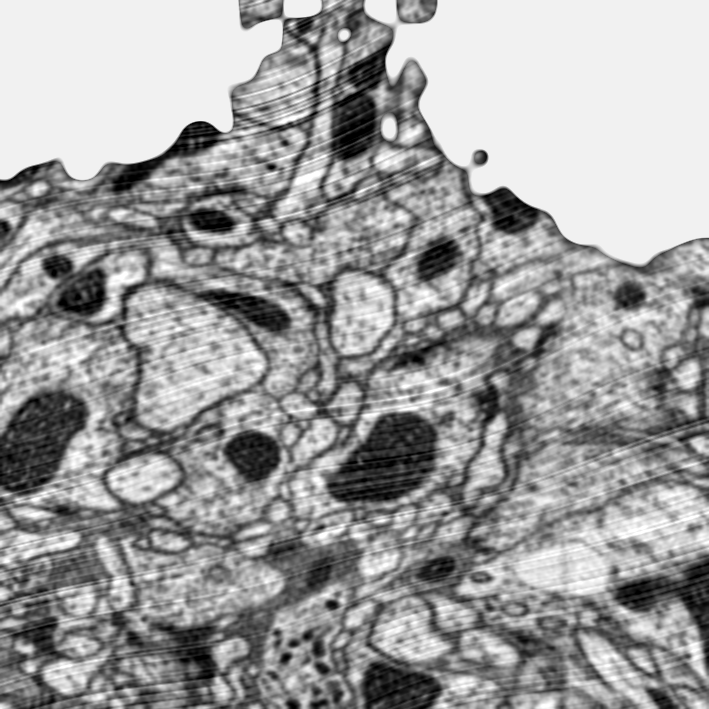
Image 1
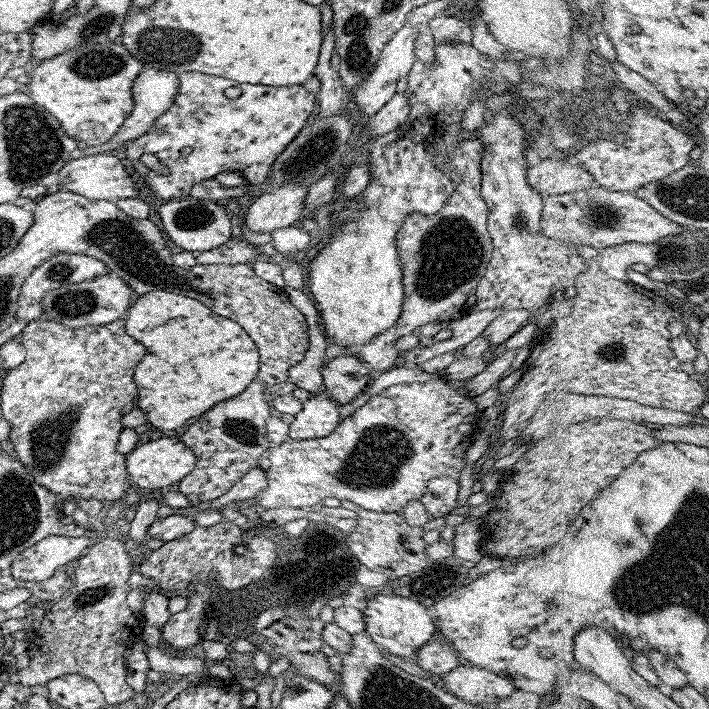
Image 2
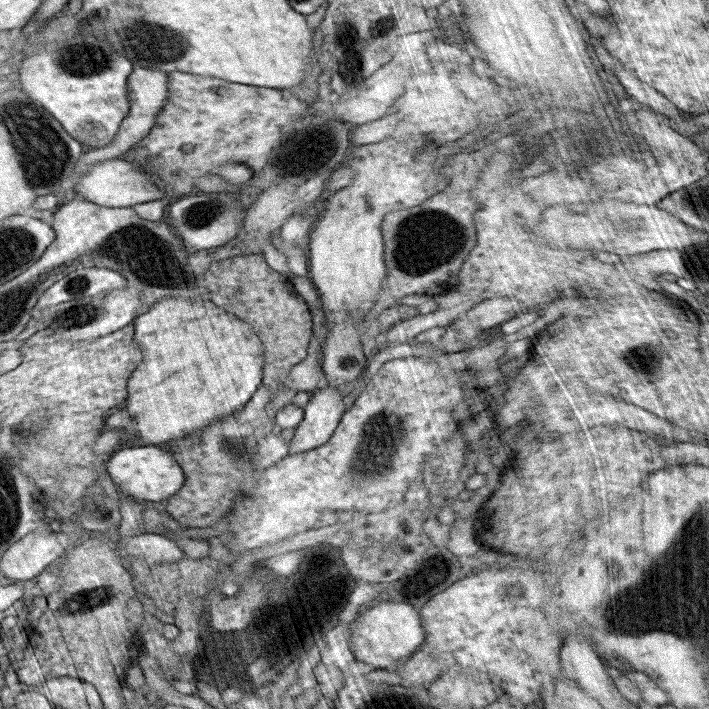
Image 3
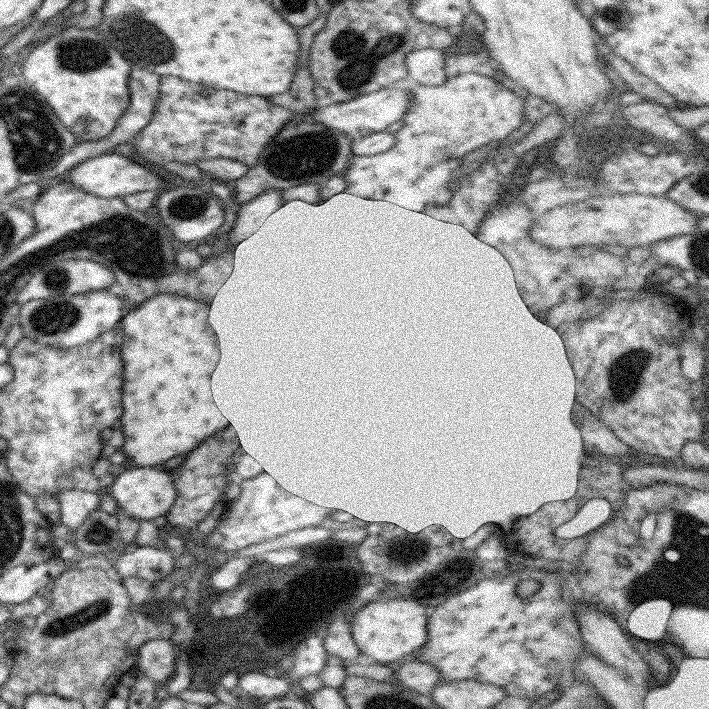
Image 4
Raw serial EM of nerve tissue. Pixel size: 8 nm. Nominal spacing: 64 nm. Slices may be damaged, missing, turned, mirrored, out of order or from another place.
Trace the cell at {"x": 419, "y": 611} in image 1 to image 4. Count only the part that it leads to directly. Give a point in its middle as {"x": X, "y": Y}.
{"x": 385, "y": 630}

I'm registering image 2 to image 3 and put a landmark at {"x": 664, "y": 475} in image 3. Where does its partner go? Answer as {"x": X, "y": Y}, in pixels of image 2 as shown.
{"x": 658, "y": 453}

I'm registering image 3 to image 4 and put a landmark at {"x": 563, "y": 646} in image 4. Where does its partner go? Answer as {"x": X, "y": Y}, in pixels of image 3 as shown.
{"x": 545, "y": 660}

